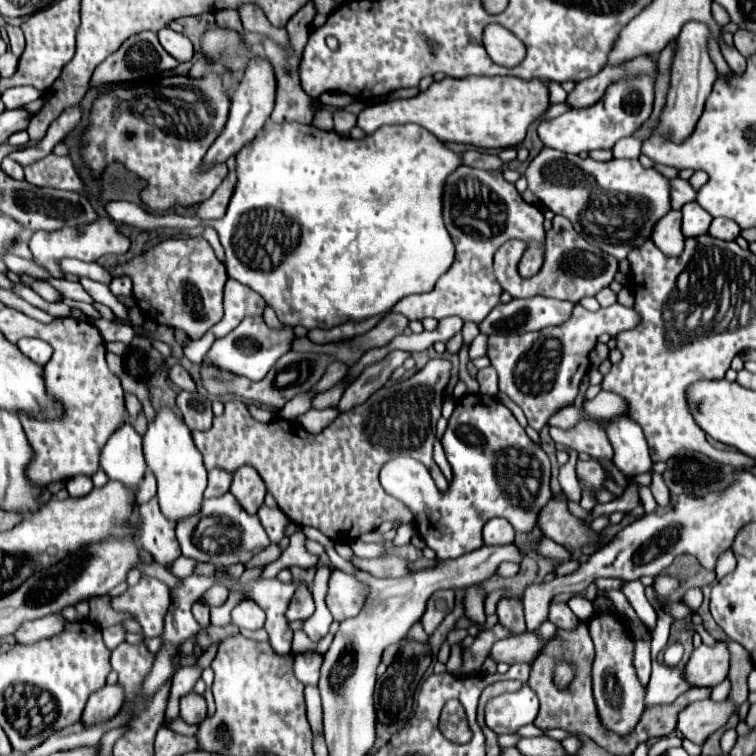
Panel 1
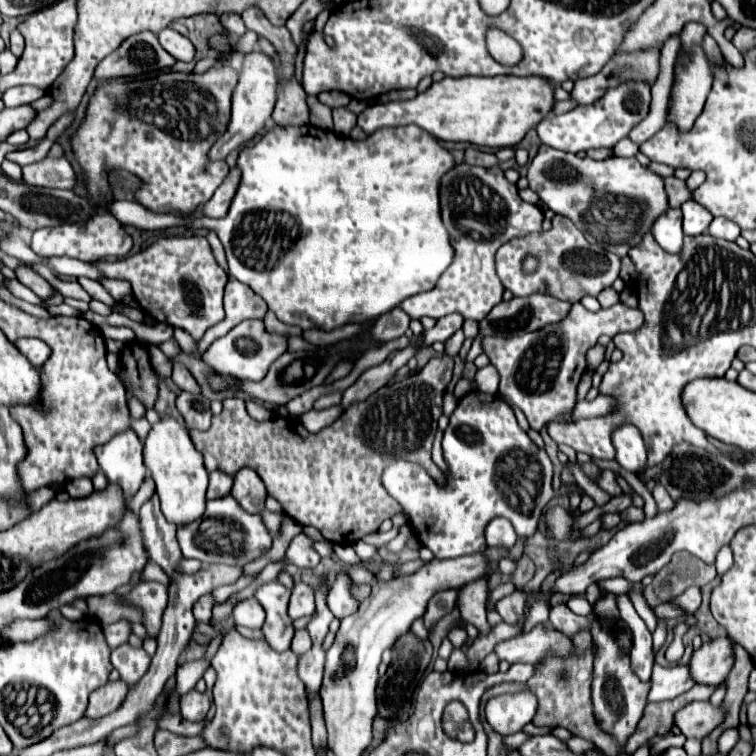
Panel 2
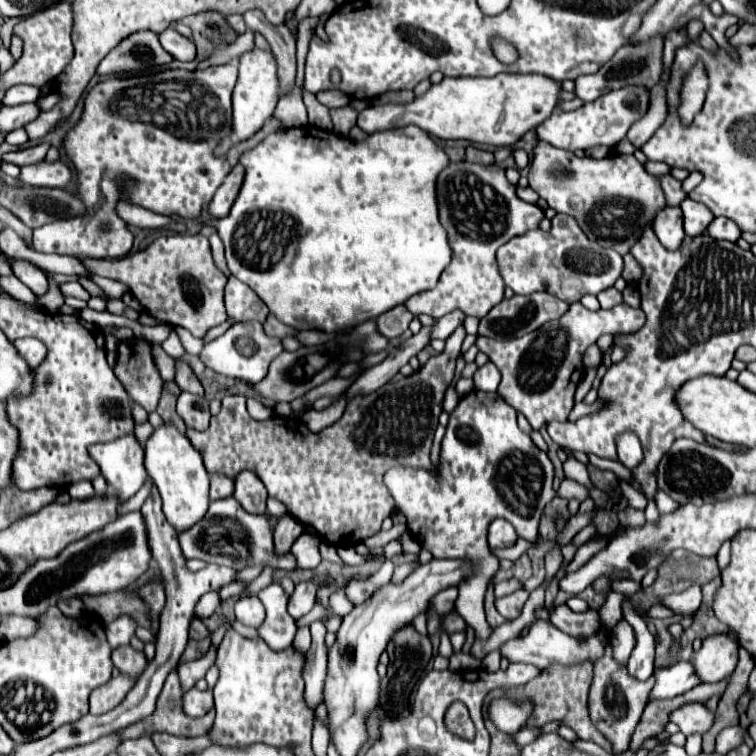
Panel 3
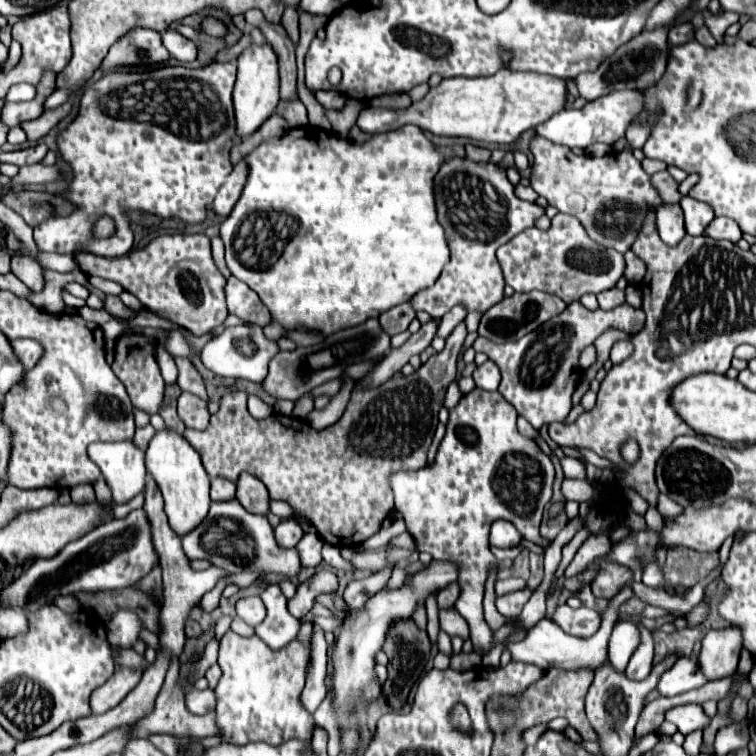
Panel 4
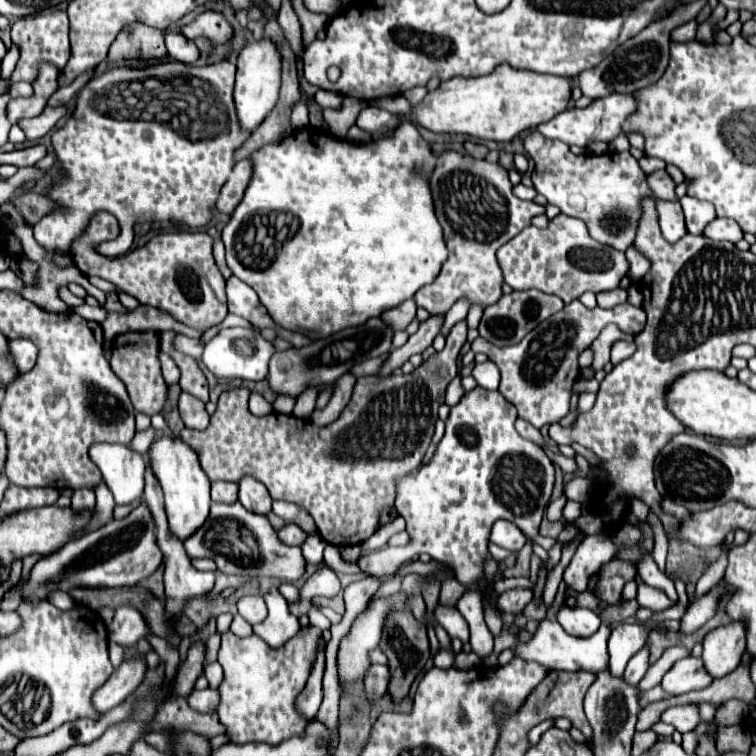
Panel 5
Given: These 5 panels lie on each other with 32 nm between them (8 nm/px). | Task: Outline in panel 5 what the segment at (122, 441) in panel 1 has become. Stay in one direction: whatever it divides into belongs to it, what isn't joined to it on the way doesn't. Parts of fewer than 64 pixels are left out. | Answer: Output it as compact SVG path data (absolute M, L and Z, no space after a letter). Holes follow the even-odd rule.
M92 444L90 446L90 458L100 468L102 478L108 484L110 492L114 494L116 504L130 504L132 500L142 496L146 462L144 462L144 456L140 452L130 448L130 444Z

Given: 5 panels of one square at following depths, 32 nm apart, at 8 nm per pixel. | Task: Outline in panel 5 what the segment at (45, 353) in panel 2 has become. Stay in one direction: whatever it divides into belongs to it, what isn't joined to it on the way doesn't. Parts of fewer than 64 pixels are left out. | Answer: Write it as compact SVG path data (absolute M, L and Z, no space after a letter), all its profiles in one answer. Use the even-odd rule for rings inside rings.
M12 340L10 352L12 352L16 366L20 368L22 374L34 368L36 358L38 358L38 346L32 340Z

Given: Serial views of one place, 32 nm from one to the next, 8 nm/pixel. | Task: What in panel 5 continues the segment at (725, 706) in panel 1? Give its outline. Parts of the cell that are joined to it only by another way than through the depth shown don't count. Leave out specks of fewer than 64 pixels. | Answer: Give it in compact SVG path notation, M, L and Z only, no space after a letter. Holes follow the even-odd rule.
M686 704L686 706L676 706L676 708L668 708L662 716L662 722L672 724L680 734L692 732L696 730L700 724L704 724L706 720L702 720L700 716L700 708L694 704Z

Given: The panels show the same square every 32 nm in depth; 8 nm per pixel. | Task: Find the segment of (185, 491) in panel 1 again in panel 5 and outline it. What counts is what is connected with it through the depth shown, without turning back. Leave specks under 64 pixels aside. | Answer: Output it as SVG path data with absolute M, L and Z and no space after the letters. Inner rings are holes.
M160 434L150 444L146 464L154 472L156 480L164 490L166 514L172 534L184 540L184 536L190 536L192 532L196 532L196 528L200 528L200 524L204 524L210 510L210 480L200 466L198 454L192 452L192 448L184 444L180 436Z

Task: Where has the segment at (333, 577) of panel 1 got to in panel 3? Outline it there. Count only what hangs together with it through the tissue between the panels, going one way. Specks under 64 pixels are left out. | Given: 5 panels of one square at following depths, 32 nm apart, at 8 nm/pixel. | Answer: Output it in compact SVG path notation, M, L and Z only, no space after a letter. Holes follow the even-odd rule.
M348 582L336 584L334 590L332 590L332 594L330 594L330 610L332 610L334 616L340 616L340 618L344 618L346 614L350 614L352 608L354 608L354 604L346 596L346 584Z

